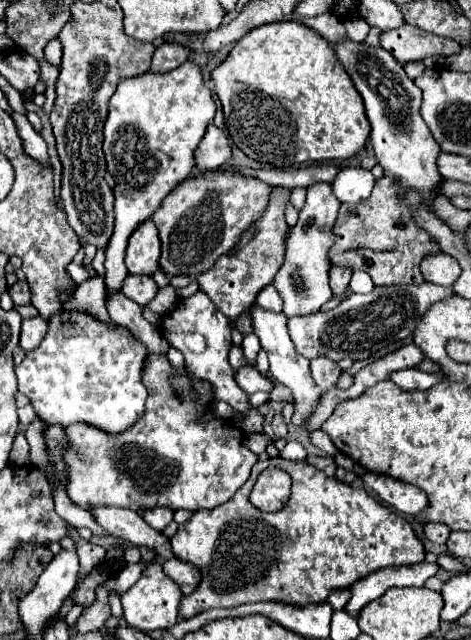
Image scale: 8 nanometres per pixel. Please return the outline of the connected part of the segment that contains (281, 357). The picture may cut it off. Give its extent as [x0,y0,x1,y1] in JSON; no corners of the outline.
[251,306,323,430]

